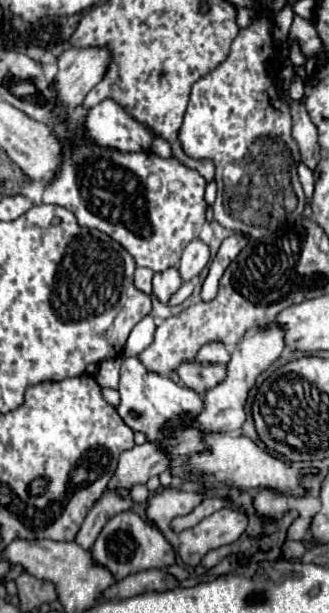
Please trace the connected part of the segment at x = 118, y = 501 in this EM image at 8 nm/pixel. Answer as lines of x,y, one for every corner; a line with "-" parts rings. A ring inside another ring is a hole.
107,490
99,502
91,508
91,512
87,514
75,542
79,546
83,546
85,550
89,550
95,542
95,538
99,536
101,528
105,526
105,522
109,518
113,518
115,514
119,512
125,512
131,508
131,494
121,494
121,492
115,492
115,490

